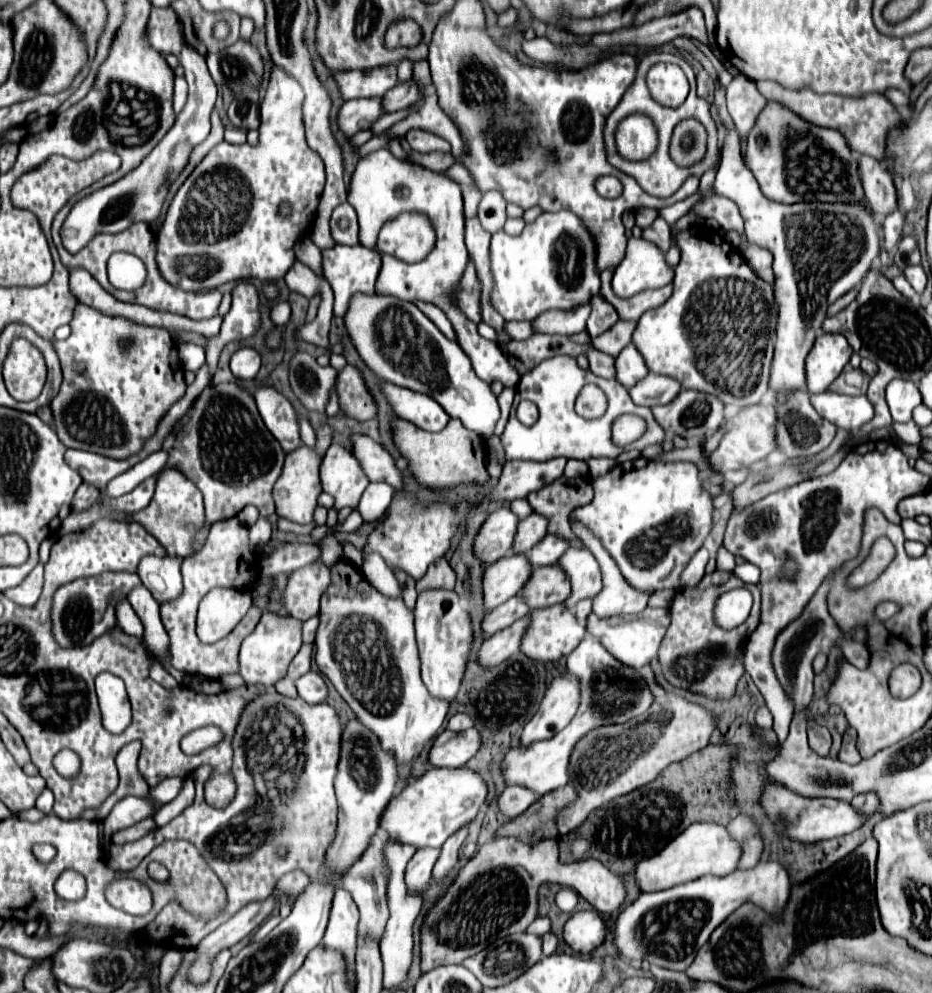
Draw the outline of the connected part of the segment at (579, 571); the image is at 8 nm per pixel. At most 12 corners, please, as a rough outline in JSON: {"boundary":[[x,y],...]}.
{"boundary":[[569,549],[557,567],[569,575],[567,607],[601,591],[599,563],[589,549]]}

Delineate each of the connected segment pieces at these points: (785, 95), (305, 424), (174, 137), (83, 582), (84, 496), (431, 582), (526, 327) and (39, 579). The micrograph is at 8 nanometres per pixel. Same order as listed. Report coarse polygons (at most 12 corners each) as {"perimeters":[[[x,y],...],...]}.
{"perimeters":[[[757,83],[807,123],[841,131],[881,163],[901,119],[883,95],[861,99]],[[299,417],[301,441],[307,447],[313,447],[317,441],[309,421]],[[185,45],[187,107],[137,169],[81,199],[69,221],[121,233],[157,219],[209,135],[217,85]],[[103,573],[63,585],[51,621],[61,647],[89,645],[117,625],[111,597],[141,579]],[[83,483],[73,497],[73,511],[99,499],[99,489]],[[437,559],[417,581],[417,591],[455,587],[455,571]],[[507,321],[505,333],[511,339],[533,335],[529,321]],[[43,563],[19,585],[19,605],[35,605],[43,587]]]}

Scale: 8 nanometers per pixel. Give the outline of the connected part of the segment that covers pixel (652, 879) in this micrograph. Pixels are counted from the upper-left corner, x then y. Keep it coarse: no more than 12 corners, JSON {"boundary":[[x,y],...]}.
{"boundary":[[693,823],[635,865],[641,893],[729,875],[741,847]]}

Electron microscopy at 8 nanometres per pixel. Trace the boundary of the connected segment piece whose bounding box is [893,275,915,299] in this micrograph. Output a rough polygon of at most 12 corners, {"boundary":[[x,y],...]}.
{"boundary":[[903,275],[893,277],[893,285],[907,299],[915,295]]}

